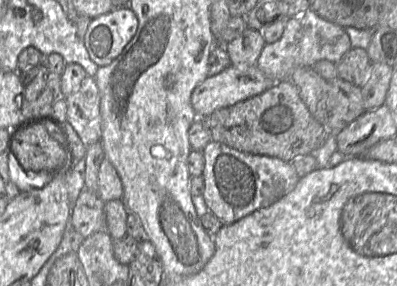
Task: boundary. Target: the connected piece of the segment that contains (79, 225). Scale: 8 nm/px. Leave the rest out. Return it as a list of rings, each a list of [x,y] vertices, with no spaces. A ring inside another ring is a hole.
[[[83,188],[71,211],[71,224],[84,238],[105,228],[105,203],[98,193]]]

